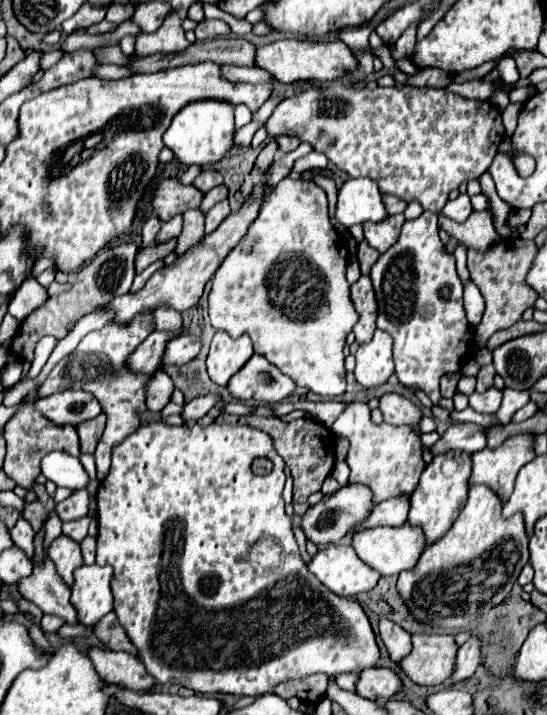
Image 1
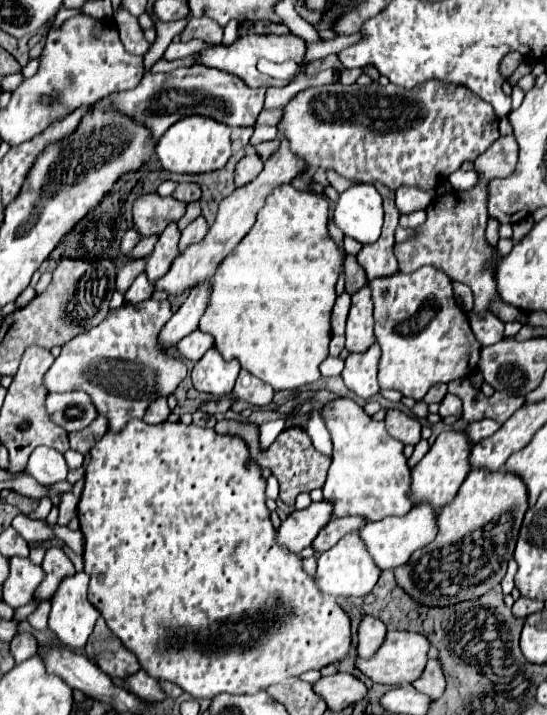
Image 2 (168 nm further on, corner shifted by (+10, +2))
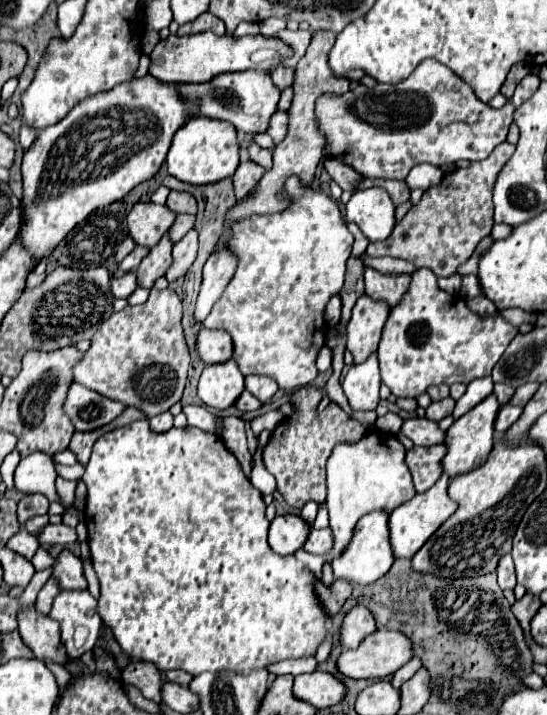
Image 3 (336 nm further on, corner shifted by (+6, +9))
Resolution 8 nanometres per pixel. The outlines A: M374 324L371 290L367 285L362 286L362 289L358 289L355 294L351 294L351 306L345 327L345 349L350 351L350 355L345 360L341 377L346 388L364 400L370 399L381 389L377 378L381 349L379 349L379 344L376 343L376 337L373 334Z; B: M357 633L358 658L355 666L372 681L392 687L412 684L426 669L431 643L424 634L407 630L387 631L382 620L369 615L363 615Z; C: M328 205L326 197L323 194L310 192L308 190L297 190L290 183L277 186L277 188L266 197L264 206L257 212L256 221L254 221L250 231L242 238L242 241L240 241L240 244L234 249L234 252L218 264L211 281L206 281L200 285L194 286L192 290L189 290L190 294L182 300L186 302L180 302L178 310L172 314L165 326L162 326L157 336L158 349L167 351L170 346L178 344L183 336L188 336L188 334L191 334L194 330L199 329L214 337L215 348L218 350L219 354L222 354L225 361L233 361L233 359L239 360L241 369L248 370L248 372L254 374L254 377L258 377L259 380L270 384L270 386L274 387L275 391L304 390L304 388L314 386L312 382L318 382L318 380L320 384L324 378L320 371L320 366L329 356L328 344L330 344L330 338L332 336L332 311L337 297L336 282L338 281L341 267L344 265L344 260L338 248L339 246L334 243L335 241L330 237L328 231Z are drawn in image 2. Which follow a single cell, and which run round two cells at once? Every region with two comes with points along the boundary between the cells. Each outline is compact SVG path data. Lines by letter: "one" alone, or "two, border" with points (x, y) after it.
A: two, border (375, 343), (363, 351), (352, 351), (350, 353)
B: two, border (387, 631), (383, 641), (370, 657), (358, 657)
C: two, border (211, 281), (208, 300), (198, 320), (199, 328)

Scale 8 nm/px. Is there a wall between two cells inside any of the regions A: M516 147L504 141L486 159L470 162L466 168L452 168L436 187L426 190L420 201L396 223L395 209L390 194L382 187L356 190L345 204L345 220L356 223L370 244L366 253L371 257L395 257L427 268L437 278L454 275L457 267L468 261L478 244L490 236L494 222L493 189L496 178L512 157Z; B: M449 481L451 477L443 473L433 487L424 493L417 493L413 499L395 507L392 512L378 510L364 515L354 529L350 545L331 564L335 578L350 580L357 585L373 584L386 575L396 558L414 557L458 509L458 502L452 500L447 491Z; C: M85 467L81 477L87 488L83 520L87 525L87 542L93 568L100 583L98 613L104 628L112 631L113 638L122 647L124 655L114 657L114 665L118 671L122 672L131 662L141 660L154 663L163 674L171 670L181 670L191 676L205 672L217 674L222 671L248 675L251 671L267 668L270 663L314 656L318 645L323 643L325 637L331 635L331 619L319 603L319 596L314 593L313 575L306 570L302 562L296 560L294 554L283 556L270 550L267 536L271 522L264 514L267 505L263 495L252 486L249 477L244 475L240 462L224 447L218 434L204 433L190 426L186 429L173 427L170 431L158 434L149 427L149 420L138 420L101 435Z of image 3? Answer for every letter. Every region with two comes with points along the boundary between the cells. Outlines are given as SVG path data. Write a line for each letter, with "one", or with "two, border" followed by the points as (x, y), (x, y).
A: two, border (395, 222), (385, 239), (371, 242)
B: two, border (389, 512), (389, 543), (397, 557)
C: one

